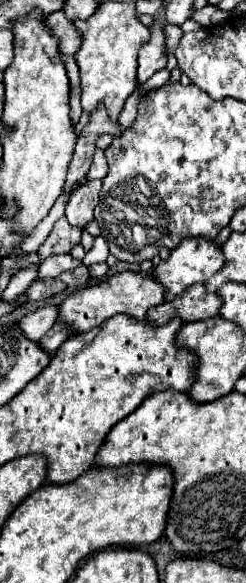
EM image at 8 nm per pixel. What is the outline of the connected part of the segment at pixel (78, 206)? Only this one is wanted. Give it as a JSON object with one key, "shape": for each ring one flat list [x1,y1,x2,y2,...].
{"shape":[[94,179,74,191,74,195,70,197,68,207,66,207,66,219,72,225,84,227,88,221,92,221,94,207,96,207,98,195,100,195,100,187,102,187,102,181]]}

